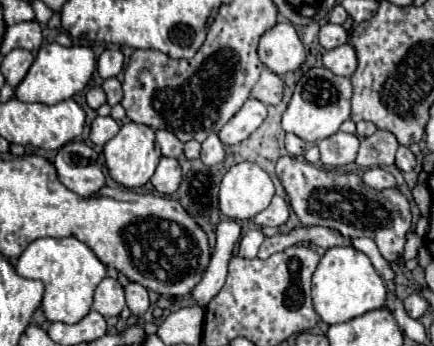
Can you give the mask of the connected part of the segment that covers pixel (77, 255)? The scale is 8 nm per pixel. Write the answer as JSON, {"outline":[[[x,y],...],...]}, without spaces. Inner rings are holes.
{"outline":[[[41,238],[31,242],[17,262],[17,274],[23,278],[41,280],[45,284],[45,296],[41,308],[51,322],[75,324],[83,320],[93,304],[93,292],[105,278],[105,264],[95,252],[81,240],[69,238]]]}

